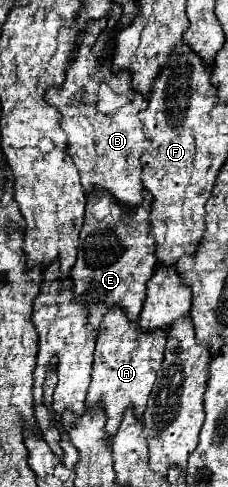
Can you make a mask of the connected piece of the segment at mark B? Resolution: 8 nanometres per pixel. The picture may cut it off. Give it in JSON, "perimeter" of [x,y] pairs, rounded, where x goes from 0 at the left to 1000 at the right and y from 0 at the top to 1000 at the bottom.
{"perimeter":[[[465,37],[386,45],[377,78],[333,103],[316,131],[289,140],[281,172],[254,185],[228,177],[228,185],[202,189],[202,205],[272,234],[272,267],[298,279],[298,316],[351,353],[377,398],[439,382],[491,394],[526,419],[596,427],[632,390],[614,320],[649,304],[649,283],[632,279],[632,259],[605,234],[658,214],[658,205],[640,209],[579,185],[570,148],[544,144],[500,152],[474,123],[430,131],[430,119],[395,99],[456,62]]]}

